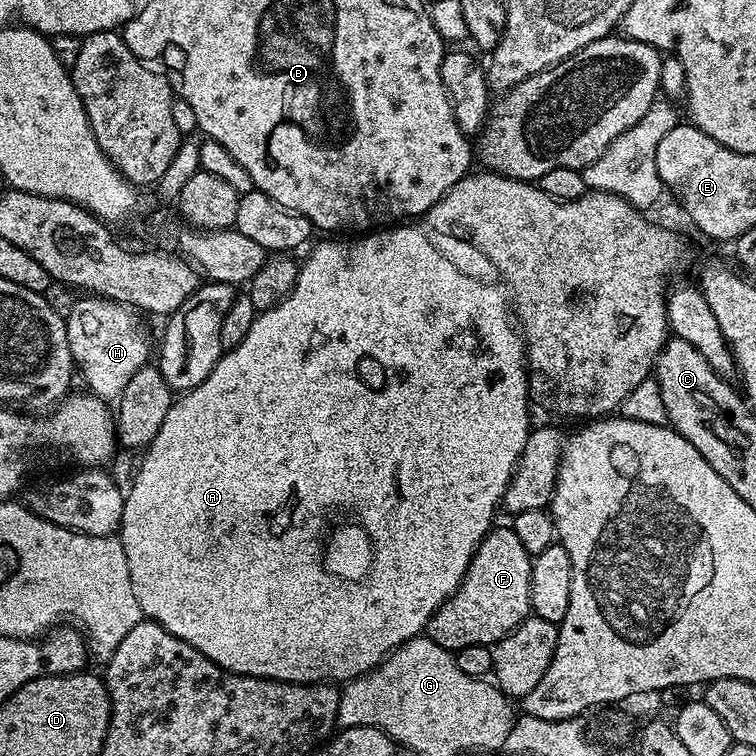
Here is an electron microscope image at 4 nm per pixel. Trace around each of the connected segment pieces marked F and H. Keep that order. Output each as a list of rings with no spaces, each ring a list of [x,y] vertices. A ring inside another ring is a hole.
[[[493,527],[473,554],[458,590],[430,618],[426,635],[453,654],[466,646],[494,646],[531,613],[531,569],[532,557],[518,542],[518,534],[514,534],[512,527]]]
[[[88,298],[92,300],[77,299],[66,320],[68,326],[68,341],[70,342],[70,354],[72,363],[84,375],[88,383],[87,391],[93,396],[99,396],[105,402],[115,401],[126,390],[126,382],[138,374],[148,363],[148,336],[140,325],[141,317],[127,304],[118,304],[114,300],[103,298]]]

